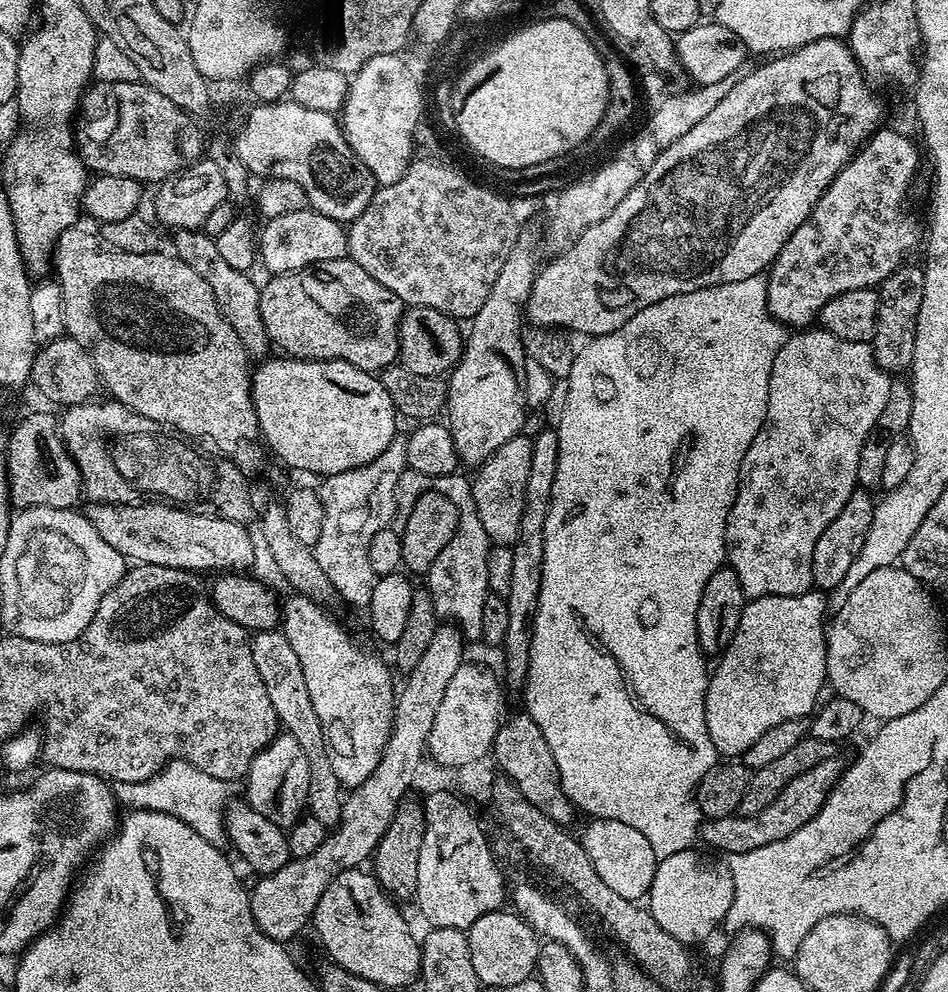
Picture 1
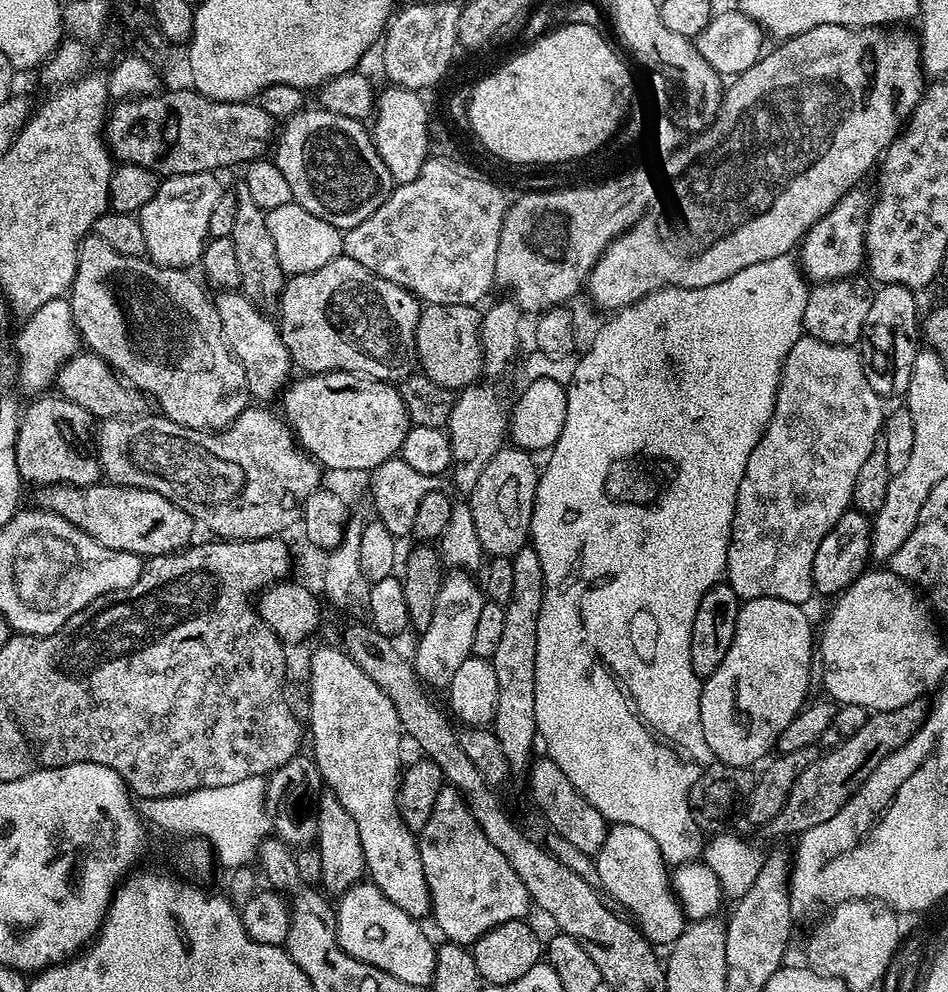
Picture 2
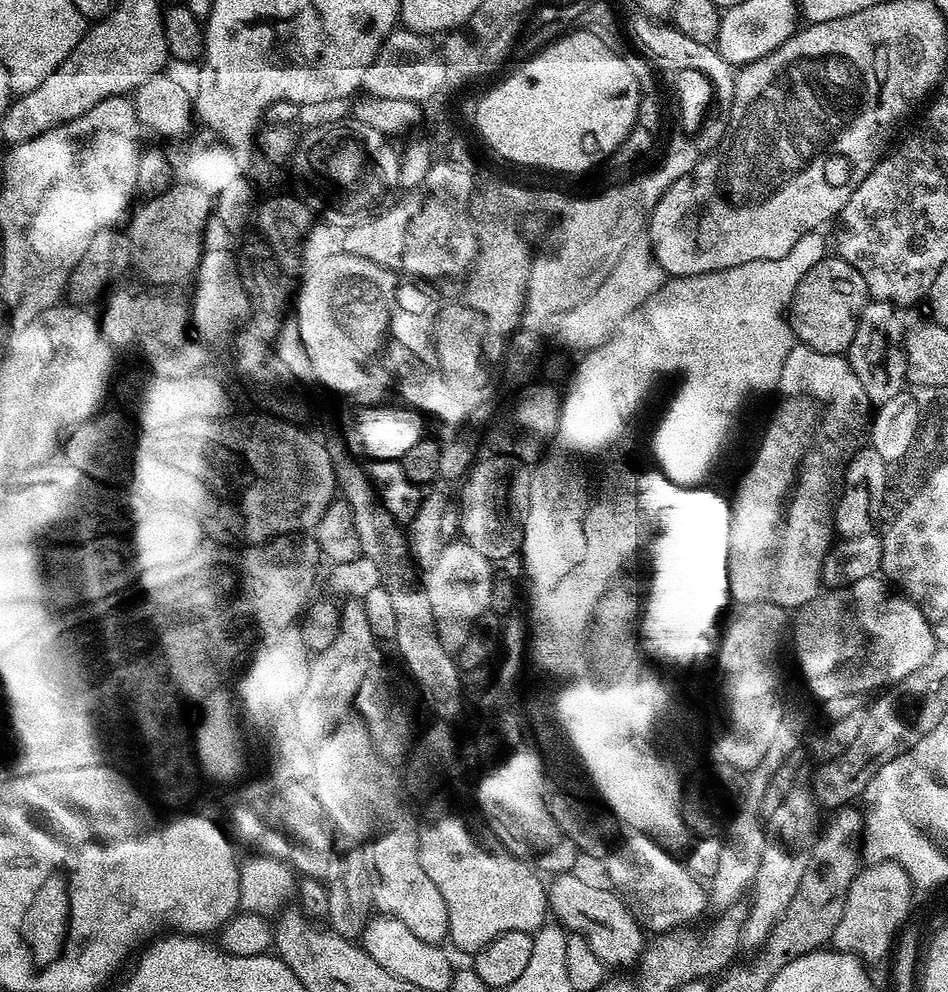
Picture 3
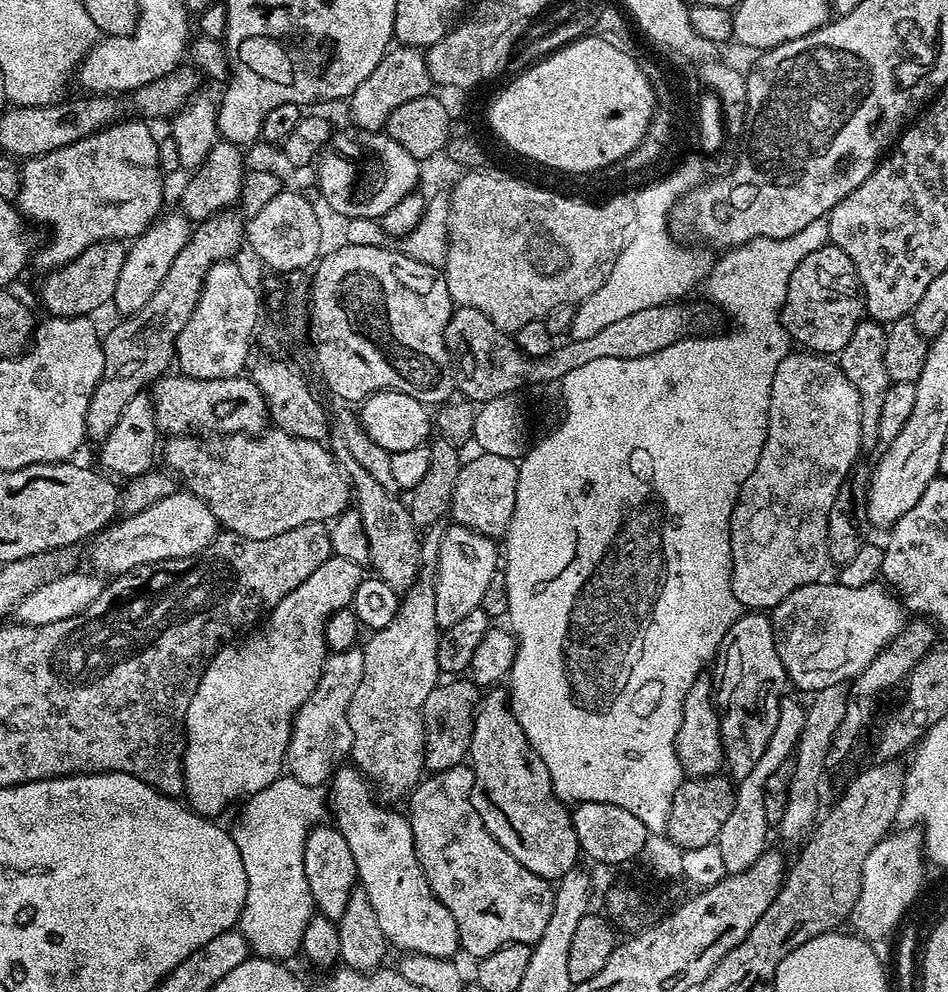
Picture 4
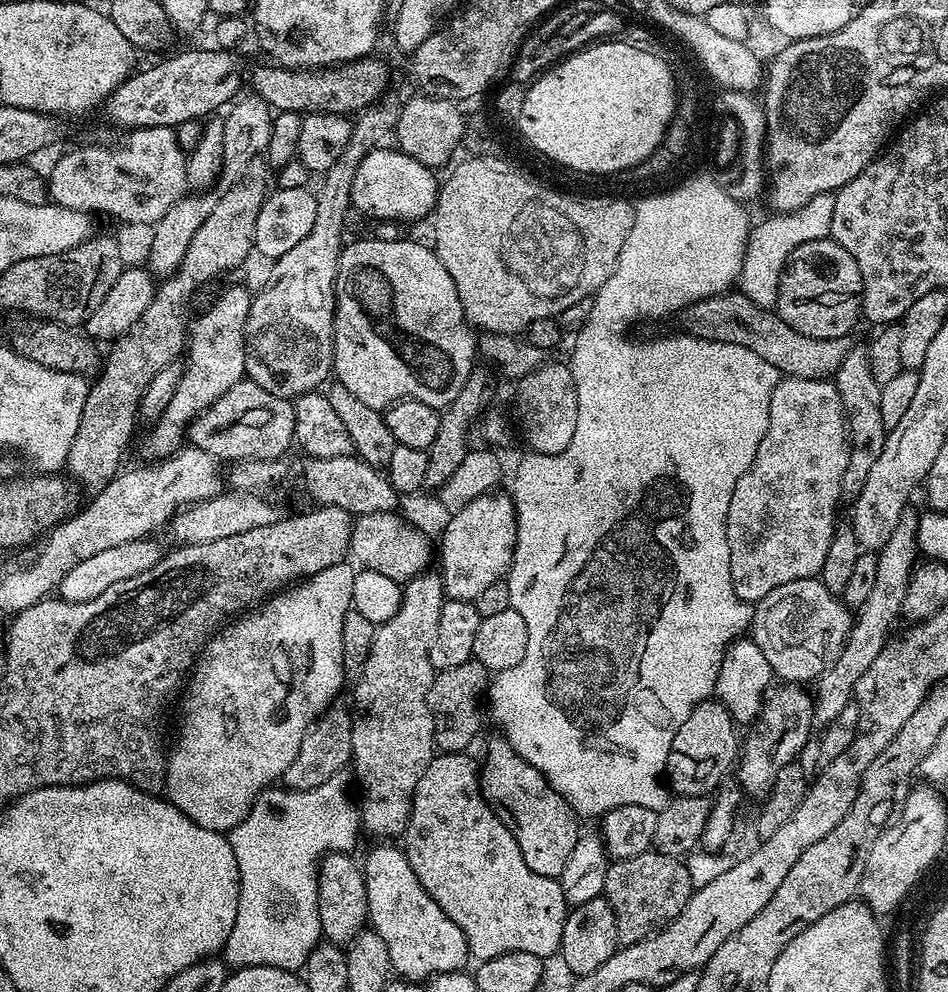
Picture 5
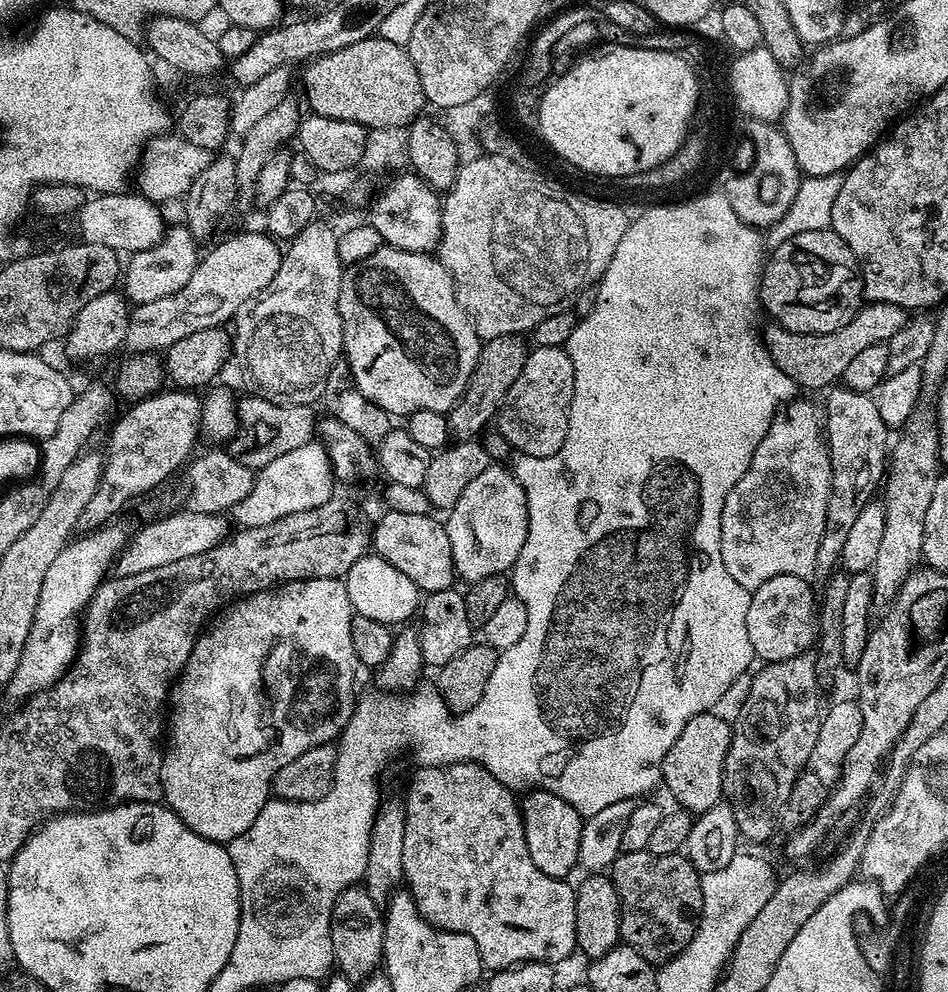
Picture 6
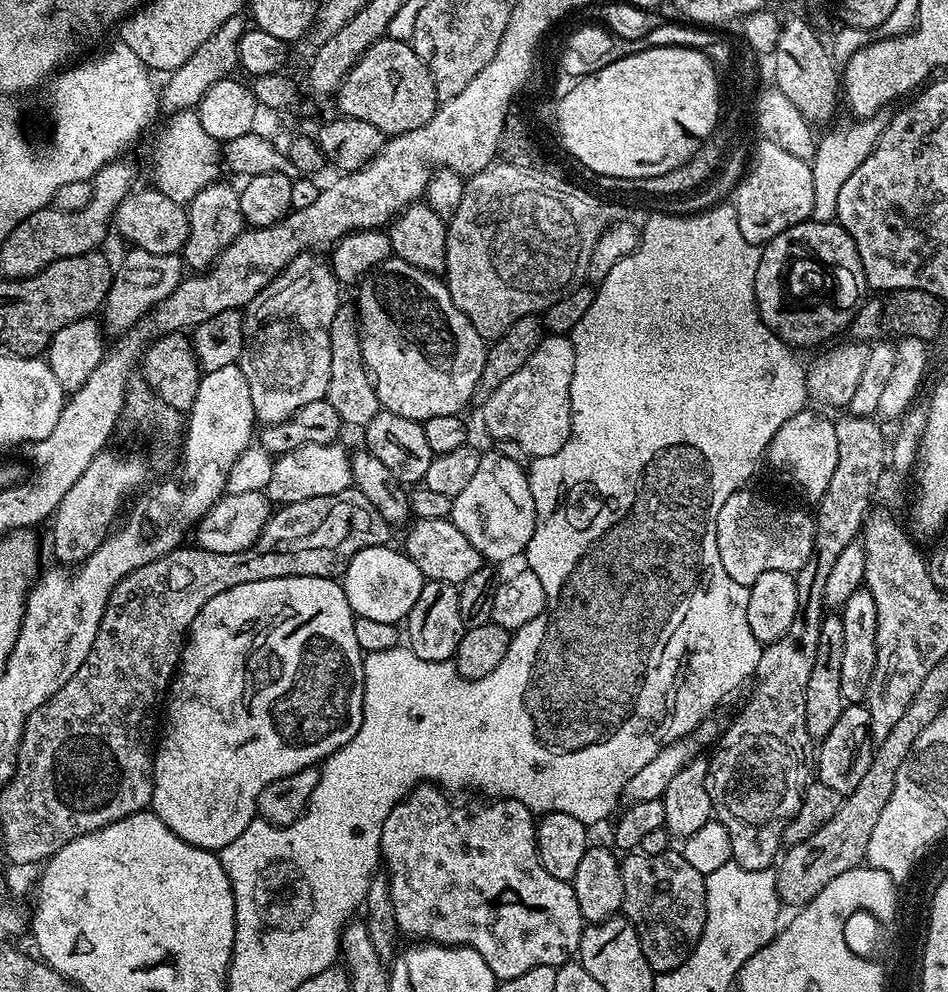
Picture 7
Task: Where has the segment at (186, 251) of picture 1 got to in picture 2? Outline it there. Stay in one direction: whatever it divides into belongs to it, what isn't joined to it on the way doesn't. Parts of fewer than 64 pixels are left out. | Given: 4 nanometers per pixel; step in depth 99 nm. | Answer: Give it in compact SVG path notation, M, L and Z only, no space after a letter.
M224 290L215 297L218 318L222 318L222 334L226 338L228 348L240 360L242 370L246 370L246 386L248 395L256 402L272 402L283 393L294 365L286 350L286 342L282 342L280 329L275 319L256 307L250 298L240 290Z

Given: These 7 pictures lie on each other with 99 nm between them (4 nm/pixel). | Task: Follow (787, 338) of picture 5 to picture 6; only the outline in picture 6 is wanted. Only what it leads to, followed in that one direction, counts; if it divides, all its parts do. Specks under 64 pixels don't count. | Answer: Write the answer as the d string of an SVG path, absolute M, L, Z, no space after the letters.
M868 302L859 308L846 322L846 326L838 326L838 330L830 330L830 334L794 334L782 325L772 322L768 329L763 329L762 339L770 358L774 358L774 366L782 370L782 374L790 374L790 378L801 389L824 388L828 390L843 377L846 366L862 350L869 346L878 346L894 338L898 330L902 330L909 322L907 311L890 302Z

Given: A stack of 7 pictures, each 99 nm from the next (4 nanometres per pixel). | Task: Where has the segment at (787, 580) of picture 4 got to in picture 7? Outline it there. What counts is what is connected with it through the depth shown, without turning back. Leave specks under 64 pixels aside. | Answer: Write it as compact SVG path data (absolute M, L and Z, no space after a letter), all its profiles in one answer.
M745 486L740 491L730 494L718 514L718 554L722 558L722 566L726 566L726 574L734 578L734 582L742 582L751 586L758 577L770 570L797 573L812 553L816 522L811 511L803 512L800 508L783 508Z

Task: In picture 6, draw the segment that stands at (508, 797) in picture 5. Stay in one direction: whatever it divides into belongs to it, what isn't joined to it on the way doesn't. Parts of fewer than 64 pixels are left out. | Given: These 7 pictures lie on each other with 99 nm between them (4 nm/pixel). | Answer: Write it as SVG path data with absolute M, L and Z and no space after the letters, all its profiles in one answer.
M539 790L527 793L525 800L519 801L520 818L524 824L526 850L534 860L534 866L542 870L542 874L553 876L555 880L571 877L572 868L577 867L576 851L578 842L582 840L584 820L570 802L558 798L558 794L550 794Z

